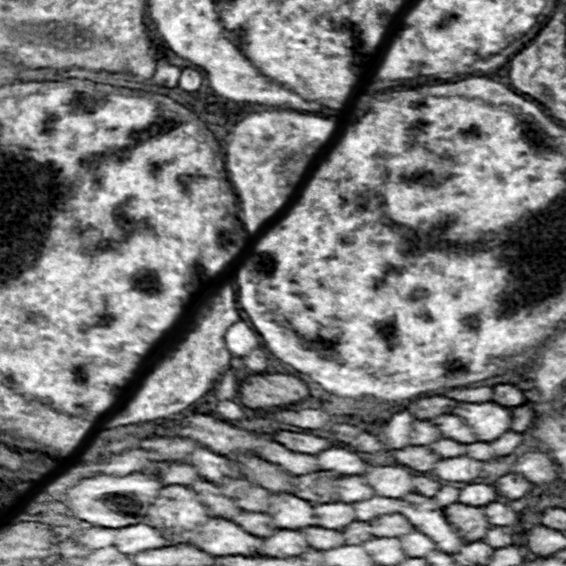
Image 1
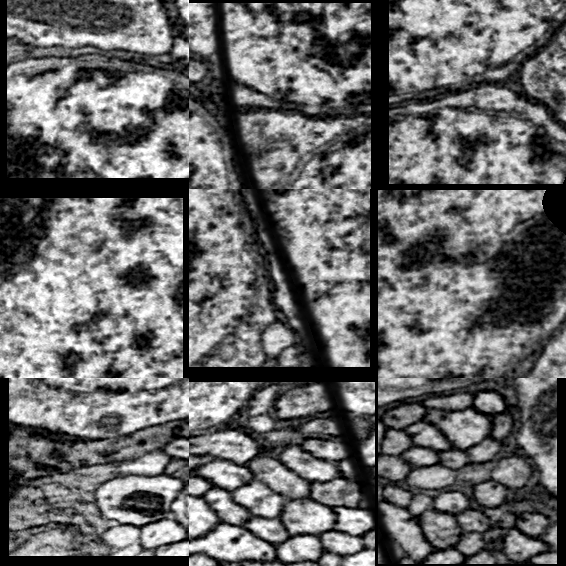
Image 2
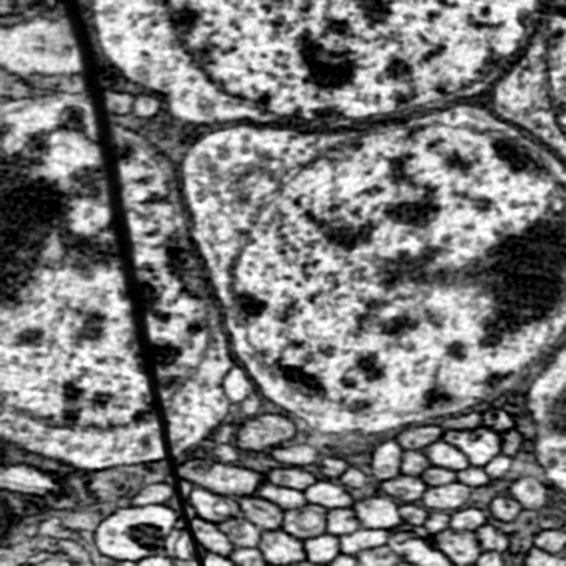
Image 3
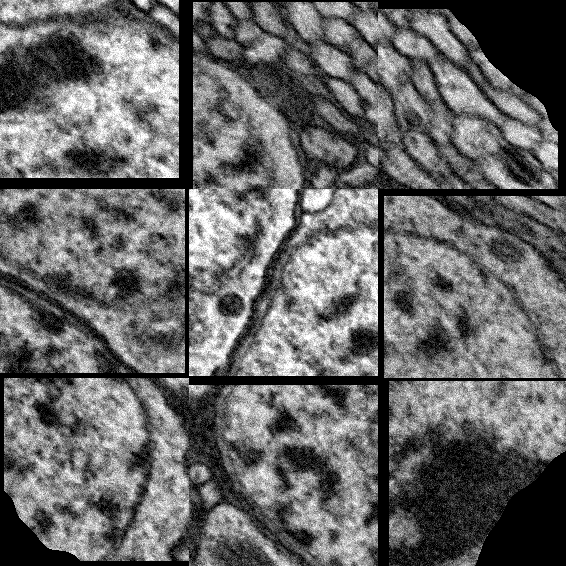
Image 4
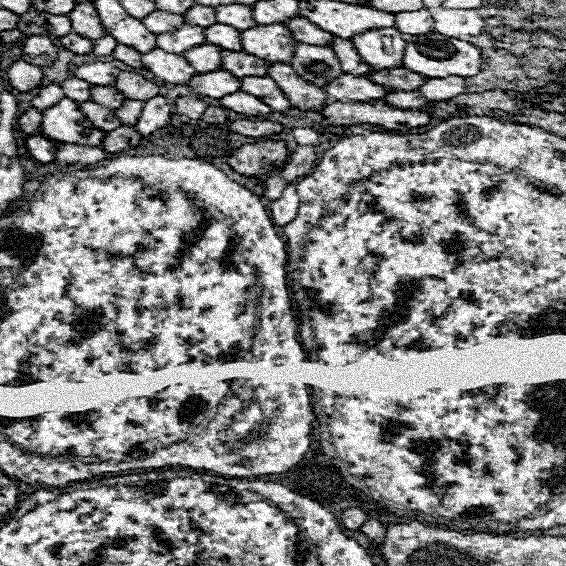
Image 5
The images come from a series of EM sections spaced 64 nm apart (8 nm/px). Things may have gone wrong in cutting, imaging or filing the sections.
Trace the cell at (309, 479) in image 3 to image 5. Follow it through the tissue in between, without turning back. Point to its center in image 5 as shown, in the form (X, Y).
(241, 102)

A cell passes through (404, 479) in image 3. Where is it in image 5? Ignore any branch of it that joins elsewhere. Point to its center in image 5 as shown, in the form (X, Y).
(132, 85)

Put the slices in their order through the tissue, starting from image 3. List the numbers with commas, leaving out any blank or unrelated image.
3, 1, 2, 4, 5

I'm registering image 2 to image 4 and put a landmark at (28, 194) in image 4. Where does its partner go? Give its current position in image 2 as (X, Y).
(476, 175)

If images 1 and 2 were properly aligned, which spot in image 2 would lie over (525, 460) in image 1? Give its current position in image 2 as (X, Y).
(507, 466)

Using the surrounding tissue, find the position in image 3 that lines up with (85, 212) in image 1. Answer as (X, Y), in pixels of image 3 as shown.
(80, 227)

